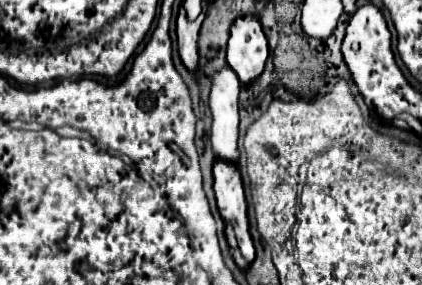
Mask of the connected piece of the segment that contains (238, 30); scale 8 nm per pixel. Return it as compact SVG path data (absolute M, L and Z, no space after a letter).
M239 18L231 28L227 44L227 64L235 70L243 86L253 84L265 68L269 56L267 38L255 18Z

